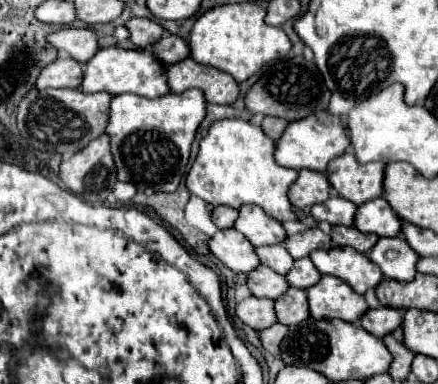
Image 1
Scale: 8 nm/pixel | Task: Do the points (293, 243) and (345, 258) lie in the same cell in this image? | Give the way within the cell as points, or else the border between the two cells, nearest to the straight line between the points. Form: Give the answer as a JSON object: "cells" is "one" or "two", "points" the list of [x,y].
{"cells":"two","points":[[309,257],[310,253],[313,253],[314,251],[328,250],[331,249],[333,246]]}

